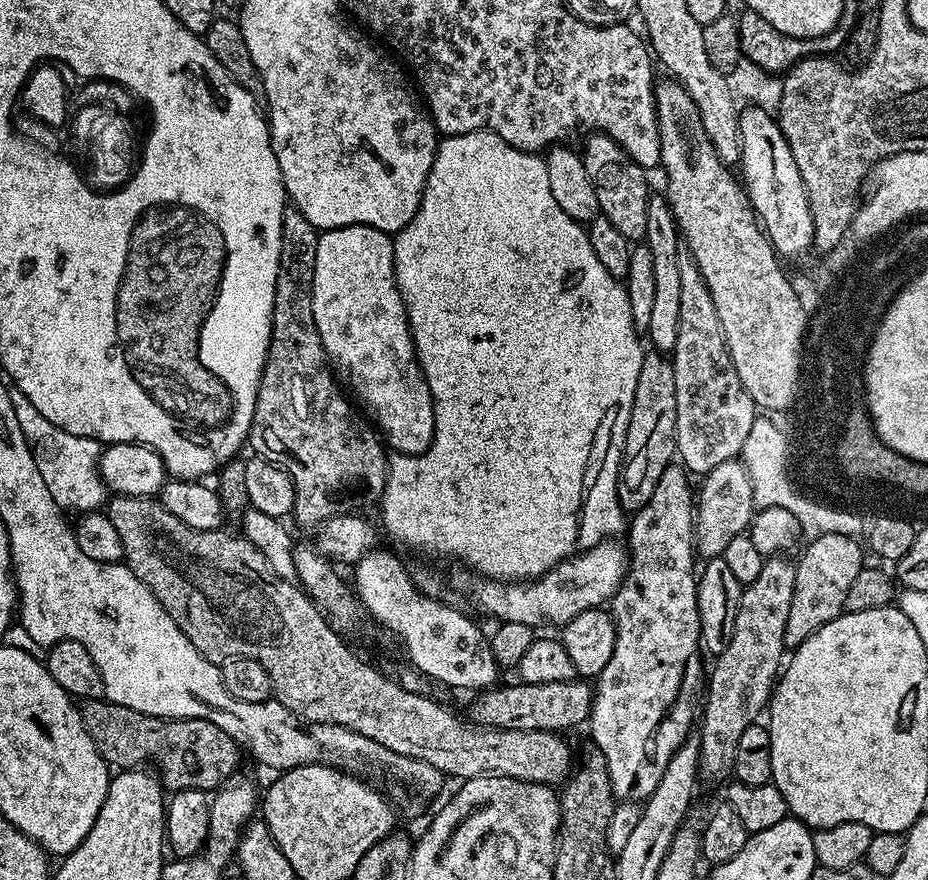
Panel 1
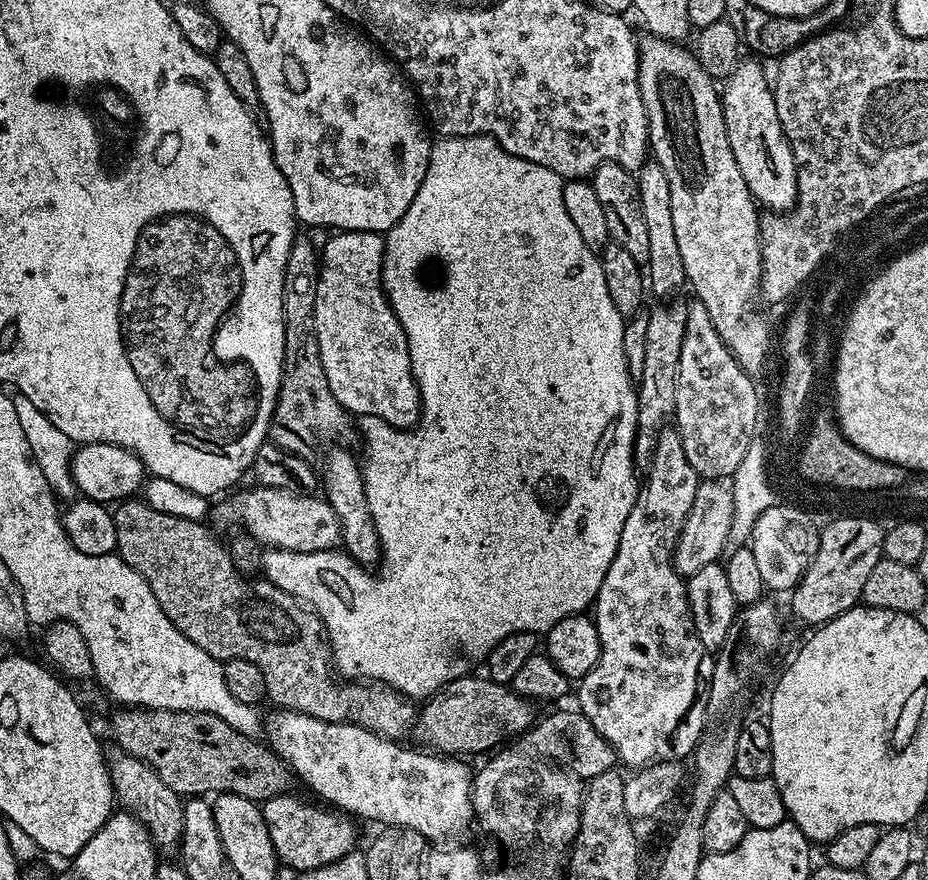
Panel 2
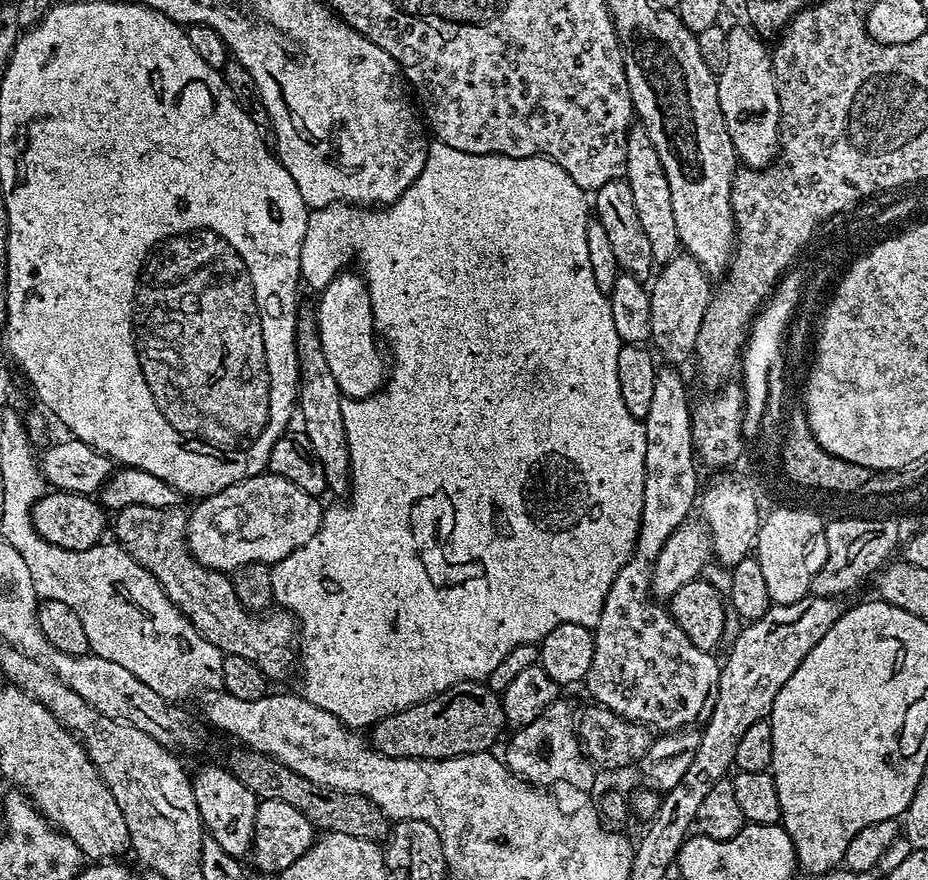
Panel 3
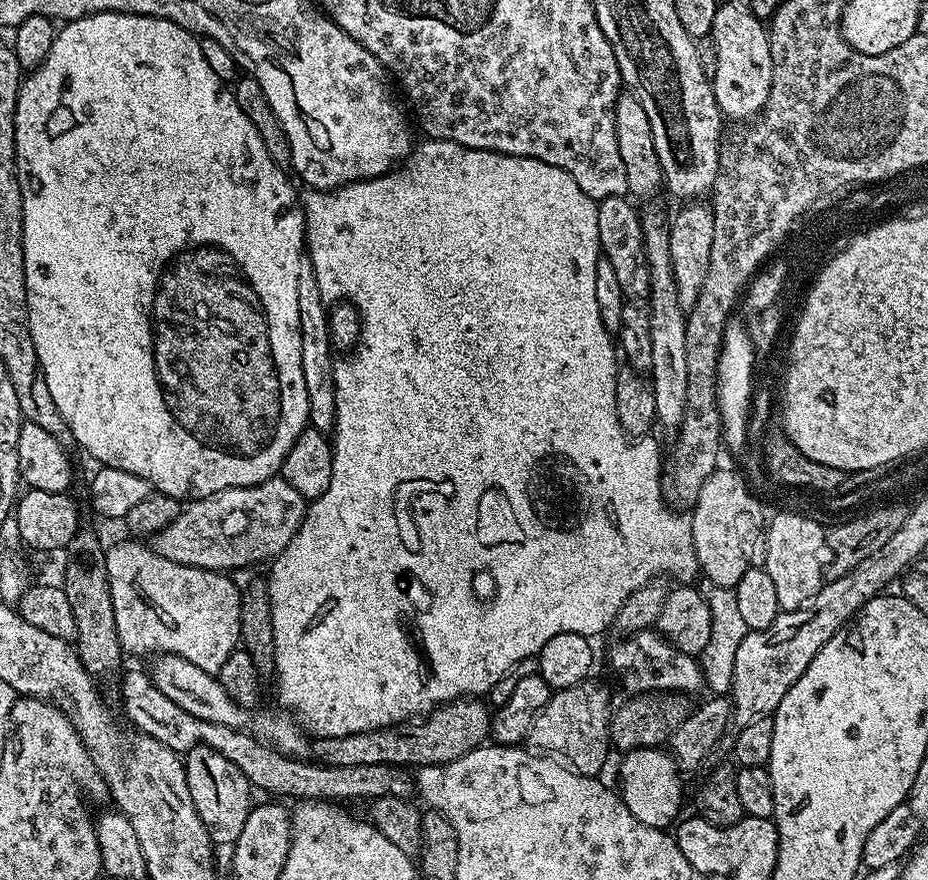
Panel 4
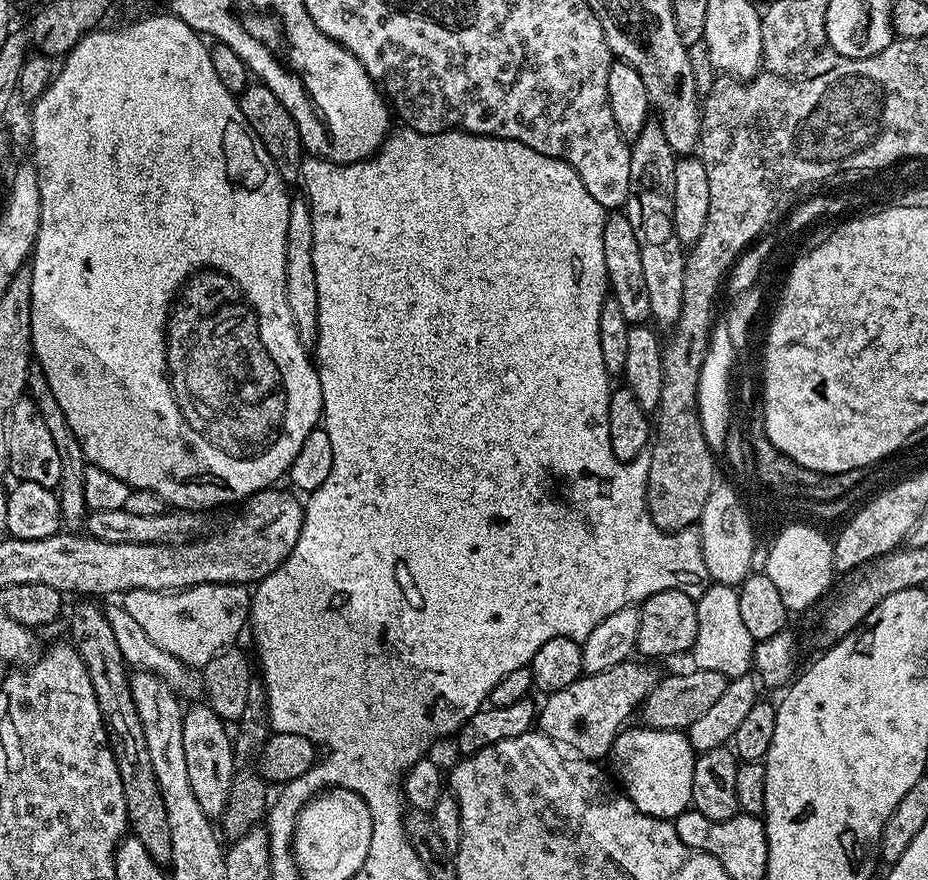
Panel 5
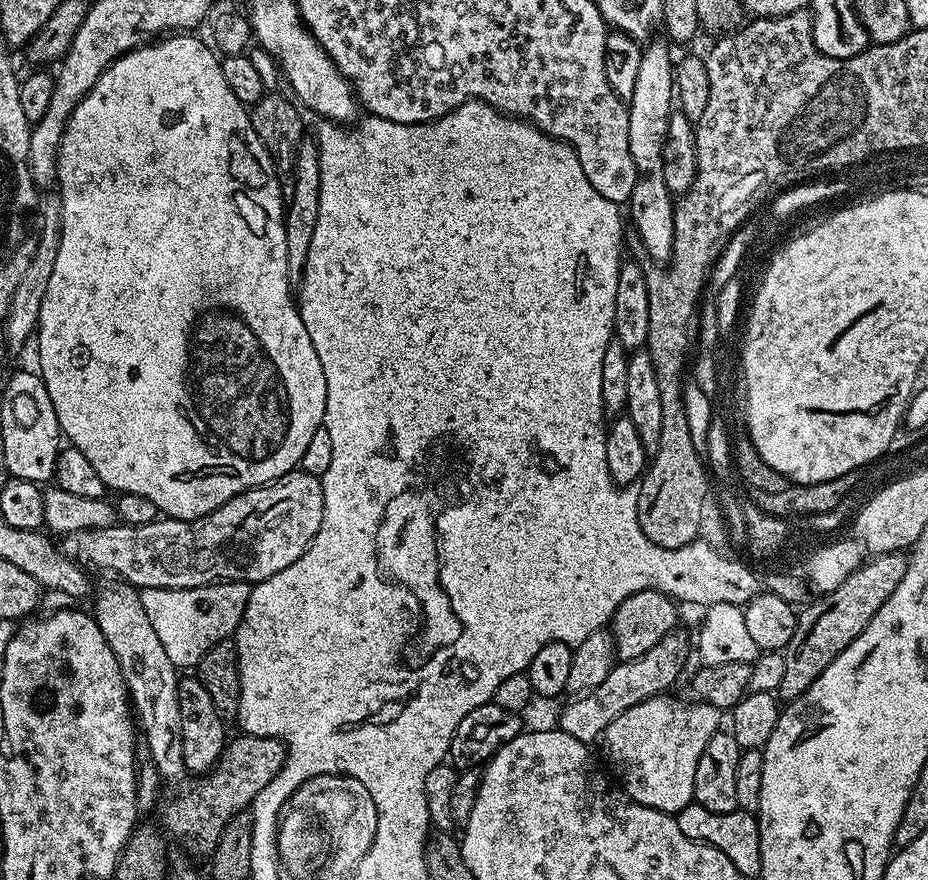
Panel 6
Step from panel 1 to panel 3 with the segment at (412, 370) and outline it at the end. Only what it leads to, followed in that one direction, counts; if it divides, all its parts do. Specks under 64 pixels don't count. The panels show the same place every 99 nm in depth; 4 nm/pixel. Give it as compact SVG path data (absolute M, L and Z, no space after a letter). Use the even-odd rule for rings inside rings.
M352 270L342 271L322 289L319 296L320 304L315 305L316 321L322 338L322 354L326 354L330 374L334 374L334 382L338 382L341 397L365 400L386 383L386 356L378 339L364 277Z

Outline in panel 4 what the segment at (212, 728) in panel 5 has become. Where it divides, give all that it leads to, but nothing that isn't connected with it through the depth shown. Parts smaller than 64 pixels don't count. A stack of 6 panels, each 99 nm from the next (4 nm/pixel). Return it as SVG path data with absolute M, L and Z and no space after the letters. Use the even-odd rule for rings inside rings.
M205 744L191 748L183 761L186 786L190 786L190 798L194 798L194 810L198 810L198 818L202 818L213 845L235 844L238 834L242 834L242 826L246 826L248 812L254 806L254 789L246 774L242 774L230 758L222 758L222 754L210 750Z

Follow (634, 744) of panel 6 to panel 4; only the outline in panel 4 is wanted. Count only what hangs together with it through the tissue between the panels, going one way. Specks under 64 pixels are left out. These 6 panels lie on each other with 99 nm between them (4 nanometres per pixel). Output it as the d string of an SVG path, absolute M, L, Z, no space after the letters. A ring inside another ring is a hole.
M663 747L635 748L623 753L620 764L620 785L618 791L626 802L626 810L646 826L665 830L677 823L680 799L684 796L684 784L680 781L682 768Z

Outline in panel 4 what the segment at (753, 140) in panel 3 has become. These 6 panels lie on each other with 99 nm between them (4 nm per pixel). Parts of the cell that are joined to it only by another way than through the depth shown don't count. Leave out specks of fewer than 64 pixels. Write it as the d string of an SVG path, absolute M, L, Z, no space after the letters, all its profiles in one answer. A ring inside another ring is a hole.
M726 2L715 12L711 37L715 43L712 89L721 113L730 120L755 117L763 111L772 92L773 58L770 57L767 27L746 8Z

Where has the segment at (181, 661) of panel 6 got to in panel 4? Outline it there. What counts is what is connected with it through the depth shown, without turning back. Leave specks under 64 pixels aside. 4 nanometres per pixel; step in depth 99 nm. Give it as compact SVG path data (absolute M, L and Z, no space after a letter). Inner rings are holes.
M136 538L128 539L132 540L124 540L121 544L114 545L113 548L109 547L106 552L106 570L108 571L108 581L110 582L110 598L114 604L114 626L118 632L121 649L125 653L133 652L136 656L144 656L147 652L154 652L153 654L180 655L182 658L198 666L199 669L218 674L222 670L222 662L226 662L226 658L230 658L230 654L237 651L238 645L241 643L241 586L239 587L231 580L231 575L222 572L211 572L205 568L182 566L178 562L170 562L170 558L162 558L147 543L141 542Z

